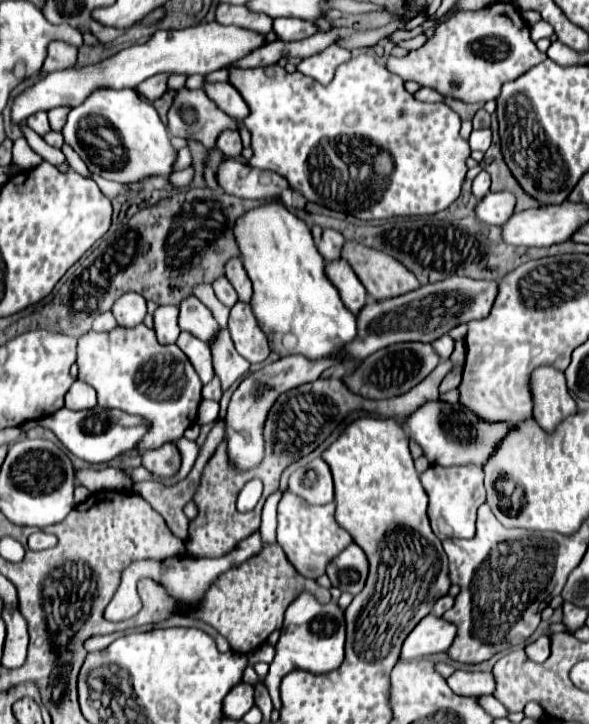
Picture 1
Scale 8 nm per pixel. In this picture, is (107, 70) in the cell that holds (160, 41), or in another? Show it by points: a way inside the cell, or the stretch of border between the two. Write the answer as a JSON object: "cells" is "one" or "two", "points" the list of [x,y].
{"cells":"one","points":[[110,71]]}

